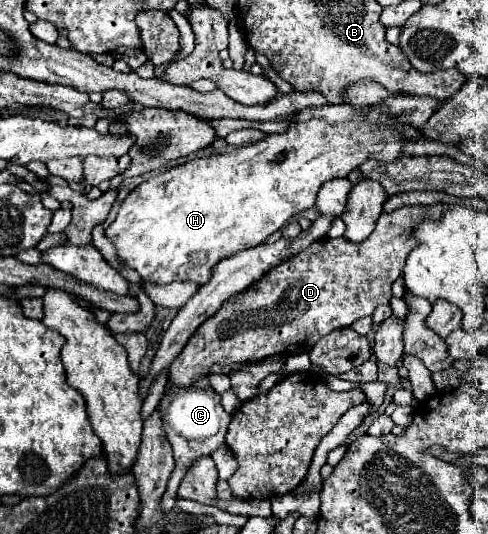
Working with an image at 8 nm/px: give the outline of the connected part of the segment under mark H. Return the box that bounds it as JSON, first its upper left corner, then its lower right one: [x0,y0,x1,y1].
[106,119,422,285]

